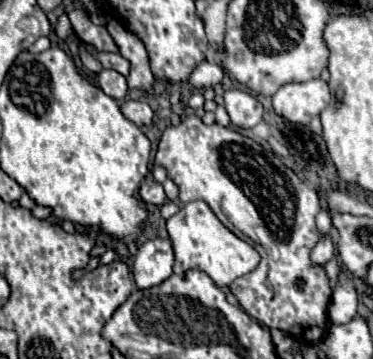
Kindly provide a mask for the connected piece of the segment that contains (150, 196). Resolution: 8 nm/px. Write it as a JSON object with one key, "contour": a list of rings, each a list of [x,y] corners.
{"contour":[[[146,177],[144,183],[140,185],[138,197],[140,197],[142,203],[150,203],[150,205],[162,205],[162,203],[166,203],[166,195],[164,195],[162,185],[154,183],[150,177]]]}

